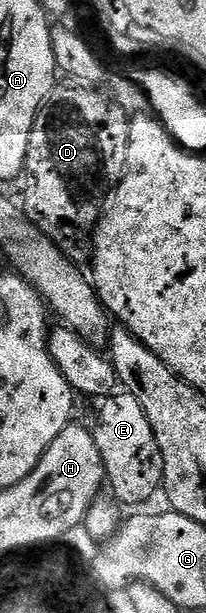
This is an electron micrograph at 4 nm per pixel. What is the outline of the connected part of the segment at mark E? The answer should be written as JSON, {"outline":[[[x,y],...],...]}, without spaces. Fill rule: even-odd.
{"outline":[[[111,393],[101,400],[98,424],[93,424],[92,430],[96,449],[100,449],[100,461],[104,461],[109,494],[119,504],[127,503],[134,507],[130,509],[138,509],[145,505],[152,493],[163,490],[164,458],[143,406],[129,393],[118,394]]]}

